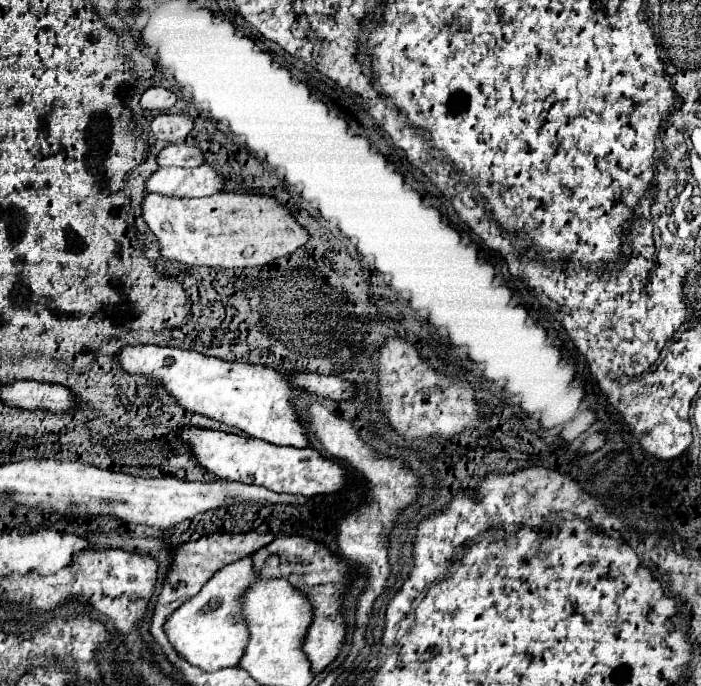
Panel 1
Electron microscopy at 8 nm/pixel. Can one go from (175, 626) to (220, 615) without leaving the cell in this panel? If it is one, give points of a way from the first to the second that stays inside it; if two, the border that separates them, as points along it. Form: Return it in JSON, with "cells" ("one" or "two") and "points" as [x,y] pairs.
{"cells":"one","points":[[201,636]]}

